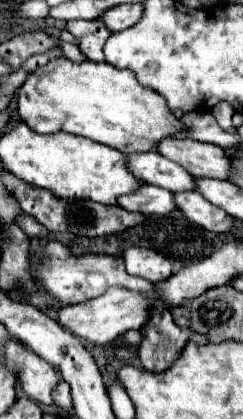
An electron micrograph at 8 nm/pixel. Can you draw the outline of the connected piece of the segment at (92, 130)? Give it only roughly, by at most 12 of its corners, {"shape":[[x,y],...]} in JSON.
{"shape":[[49,61],[19,89],[37,133],[147,153],[187,127],[133,71]]}

